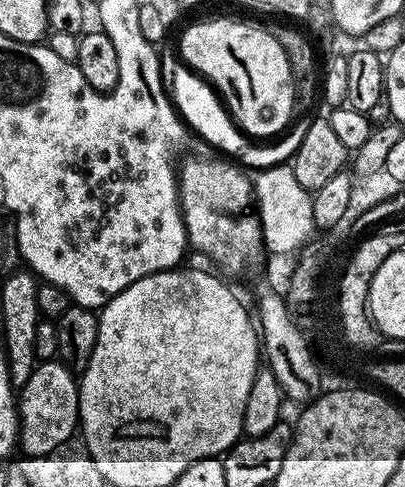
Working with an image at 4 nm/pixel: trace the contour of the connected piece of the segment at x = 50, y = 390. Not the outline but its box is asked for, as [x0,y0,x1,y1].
[18,359,79,456]

